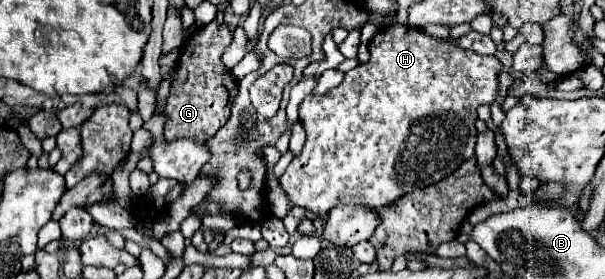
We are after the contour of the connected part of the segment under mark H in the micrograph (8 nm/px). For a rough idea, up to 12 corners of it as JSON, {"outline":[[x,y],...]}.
{"outline":[[388,26],[300,104],[294,206],[388,206],[474,156],[502,62]]}

